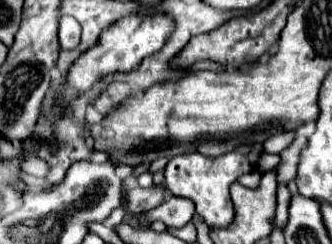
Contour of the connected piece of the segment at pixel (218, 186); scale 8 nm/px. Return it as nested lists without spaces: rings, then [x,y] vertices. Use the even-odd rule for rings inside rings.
[[[262,145],[238,147],[232,155],[222,155],[220,159],[204,159],[200,153],[180,155],[170,159],[164,169],[164,185],[176,197],[186,197],[196,205],[196,213],[206,221],[208,227],[228,227],[234,217],[234,207],[230,201],[230,185],[244,173],[256,169]]]

